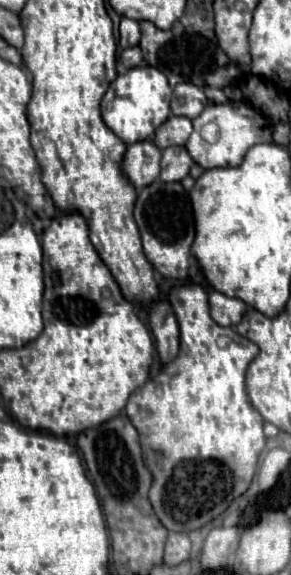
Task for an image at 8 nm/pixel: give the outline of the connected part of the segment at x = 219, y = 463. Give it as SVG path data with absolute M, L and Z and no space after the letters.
M182 285L182 287L174 287L170 291L170 303L172 303L172 309L176 313L176 319L178 319L178 325L180 325L180 353L174 361L166 363L162 367L162 371L152 377L146 385L142 385L140 389L136 389L132 393L132 397L128 399L128 405L126 405L126 415L130 417L130 421L136 425L138 433L140 433L140 443L142 443L142 451L144 451L144 465L150 469L152 473L152 485L150 485L150 503L156 511L156 515L160 517L162 525L168 529L168 531L178 531L178 533L190 533L194 529L202 529L204 525L208 525L210 521L214 521L216 517L220 517L234 499L238 499L242 493L248 491L250 483L252 483L252 477L254 477L254 471L256 471L257 464L260 463L258 457L266 445L266 437L264 437L264 419L260 417L260 413L250 405L248 401L248 395L246 395L246 389L244 389L244 375L246 375L246 369L248 365L254 361L254 357L258 355L258 345L248 341L246 337L238 335L232 327L220 327L212 321L210 317L210 311L208 311L208 295L206 291L200 287L200 285Z

